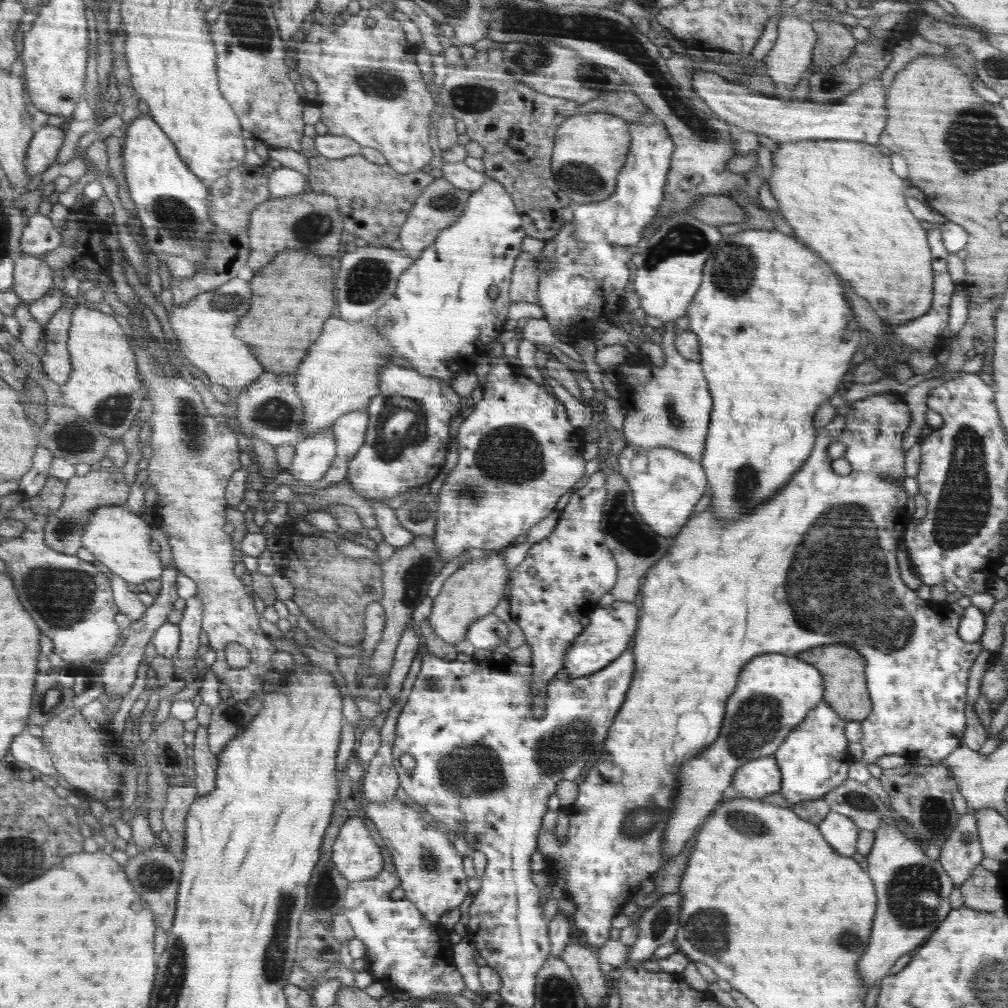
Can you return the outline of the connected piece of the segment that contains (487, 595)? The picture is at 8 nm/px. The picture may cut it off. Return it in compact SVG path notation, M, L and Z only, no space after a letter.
M486 549L481 559L467 559L444 580L440 593L432 599L432 611L428 616L430 627L448 644L457 644L466 639L470 626L478 619L489 615L504 597L509 570L500 550Z

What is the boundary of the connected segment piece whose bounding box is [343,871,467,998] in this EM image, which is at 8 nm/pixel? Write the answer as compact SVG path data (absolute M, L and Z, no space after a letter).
M382 871L375 878L349 882L344 895L343 913L354 931L354 937L366 946L363 958L368 966L366 972L372 976L374 982L382 984L386 990L402 990L410 998L428 998L432 994L448 994L448 996L462 994L462 990L467 988L452 960L452 948L448 938L452 931L439 922L431 921L420 910L416 910L413 901L406 897L399 900L390 898L390 888L398 888L398 886L401 886L400 882L392 872Z

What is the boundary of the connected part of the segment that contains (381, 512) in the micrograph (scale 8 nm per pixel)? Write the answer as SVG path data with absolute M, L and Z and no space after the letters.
M370 502L370 506L374 510L374 516L378 522L377 528L383 534L384 543L400 549L410 545L412 540L416 540L416 535L398 522L394 508L384 506L382 502Z

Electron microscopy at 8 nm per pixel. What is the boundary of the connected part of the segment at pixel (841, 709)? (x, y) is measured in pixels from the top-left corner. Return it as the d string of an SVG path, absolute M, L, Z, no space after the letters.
M826 644L822 648L814 648L810 652L802 652L802 660L814 665L822 672L824 698L826 704L832 706L842 718L862 722L872 714L873 700L869 696L868 678L866 677L865 657L844 644Z

